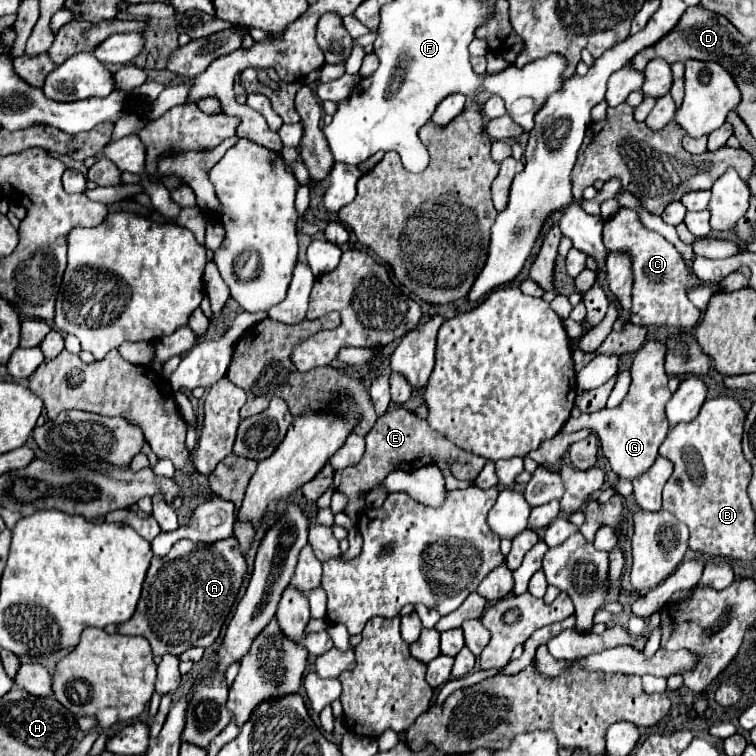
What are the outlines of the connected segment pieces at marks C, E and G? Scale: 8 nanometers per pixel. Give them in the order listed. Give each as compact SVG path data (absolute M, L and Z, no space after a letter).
M621 208L615 218L605 220L603 226L603 244L607 250L627 250L633 256L633 306L631 306L631 322L639 326L669 326L691 330L697 326L701 312L689 302L687 288L689 286L709 286L715 290L717 284L701 282L695 276L689 276L683 264L683 258L675 250L671 242L667 242L661 234L647 230L639 214L631 208Z
M395 408L395 410L389 410L387 414L383 414L365 438L367 438L367 450L365 450L365 456L361 458L361 462L351 468L337 470L335 478L333 478L333 488L347 496L347 506L343 512L353 522L357 522L359 508L363 508L365 494L373 486L379 486L383 482L383 478L393 470L417 470L421 466L431 464L433 460L451 460L453 476L459 480L471 482L477 478L477 474L485 466L485 460L481 456L467 454L465 450L457 448L445 436L441 436L433 428L429 428L429 424L425 420L419 420L413 412L409 412L405 408Z
M647 342L633 360L631 366L631 386L623 402L615 408L605 408L594 413L582 413L579 418L569 418L563 426L563 432L577 432L590 429L599 436L601 450L611 464L611 470L627 480L641 476L649 470L657 458L657 450L669 432L669 422L665 416L665 404L671 398L667 388L669 376L663 368L665 360L665 344L663 342Z

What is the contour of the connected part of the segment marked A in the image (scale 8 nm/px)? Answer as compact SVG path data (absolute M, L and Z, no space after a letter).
M235 536L207 546L179 540L167 556L151 560L137 610L127 622L117 624L117 632L147 638L157 658L163 654L181 656L193 646L209 648L231 612L245 572L247 566Z

